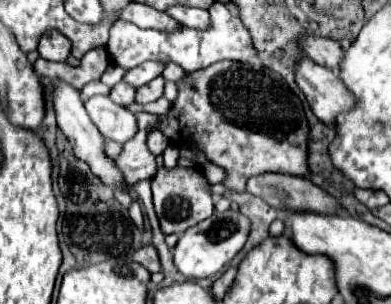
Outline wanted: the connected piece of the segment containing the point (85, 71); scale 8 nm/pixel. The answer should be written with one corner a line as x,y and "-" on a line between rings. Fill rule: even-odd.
96,47
92,51
88,51
78,67
72,67
68,63
54,63
54,61
46,61
46,59
38,59
34,63
34,69
38,75
44,77
52,77
52,75
60,75
66,83
72,83
72,87
82,89
82,85
90,83
90,81
98,81
100,75
106,71
108,67
108,55
104,51
104,47

